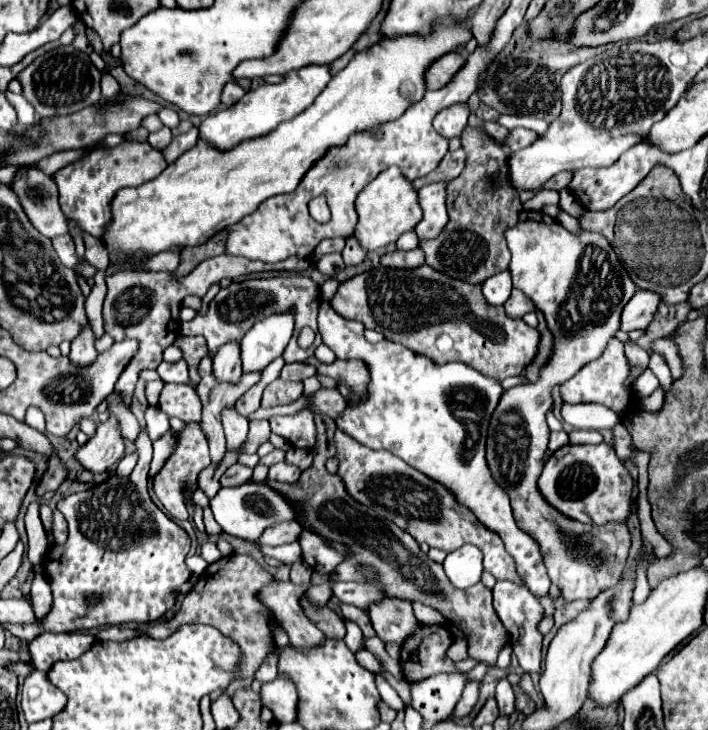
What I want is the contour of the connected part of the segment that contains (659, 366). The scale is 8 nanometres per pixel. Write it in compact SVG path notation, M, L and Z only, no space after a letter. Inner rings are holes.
M652 351L652 353L650 353L650 365L648 365L648 367L650 367L650 369L654 371L654 375L658 377L660 387L664 389L664 393L668 393L668 389L670 389L670 385L672 385L672 375L670 375L670 367L668 367L666 359L664 359L660 353Z

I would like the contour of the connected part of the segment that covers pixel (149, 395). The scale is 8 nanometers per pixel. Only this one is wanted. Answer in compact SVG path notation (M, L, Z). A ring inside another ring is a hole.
M148 381L146 383L146 399L150 401L150 403L158 403L158 397L160 397L160 391L162 391L162 387L164 387L164 383L162 381Z

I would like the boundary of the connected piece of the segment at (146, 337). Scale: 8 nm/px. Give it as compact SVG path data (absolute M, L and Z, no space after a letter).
M218 255L202 261L196 265L196 269L190 275L176 277L172 273L156 273L156 271L122 271L112 277L106 277L108 293L104 301L104 329L110 333L116 341L122 339L138 339L140 349L132 357L132 363L124 369L116 383L116 393L120 393L130 405L130 397L134 391L134 385L138 381L138 373L142 369L156 369L162 363L162 351L174 343L174 339L180 335L180 319L178 309L186 295L190 293L206 293L210 285L220 283L224 277L238 279L248 273L258 271L294 271L302 273L308 269L308 261L304 259L286 259L280 263L264 263L264 261L250 261L246 257L234 257L234 255Z

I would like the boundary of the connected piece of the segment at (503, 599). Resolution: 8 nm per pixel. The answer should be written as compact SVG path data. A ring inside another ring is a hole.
M498 581L494 585L494 609L500 617L500 621L504 623L504 627L510 633L512 639L512 647L514 647L514 655L518 657L520 667L528 673L528 671L540 671L540 653L542 653L542 633L538 631L538 623L544 619L544 607L540 605L540 601L532 595L532 591L524 585L518 585L514 581Z

